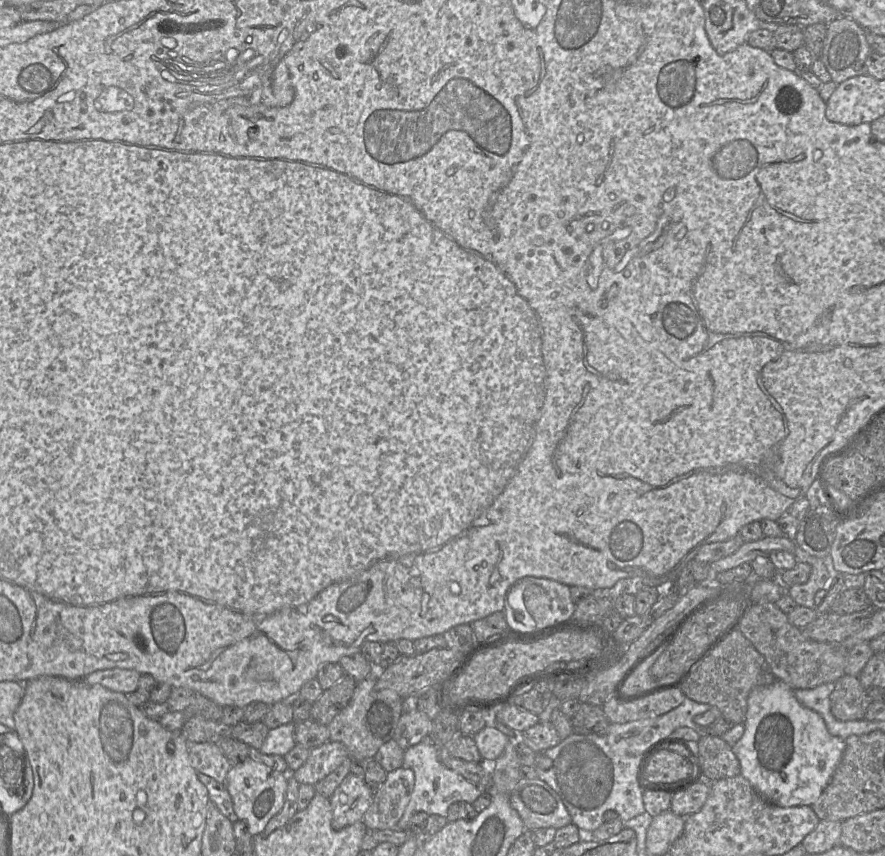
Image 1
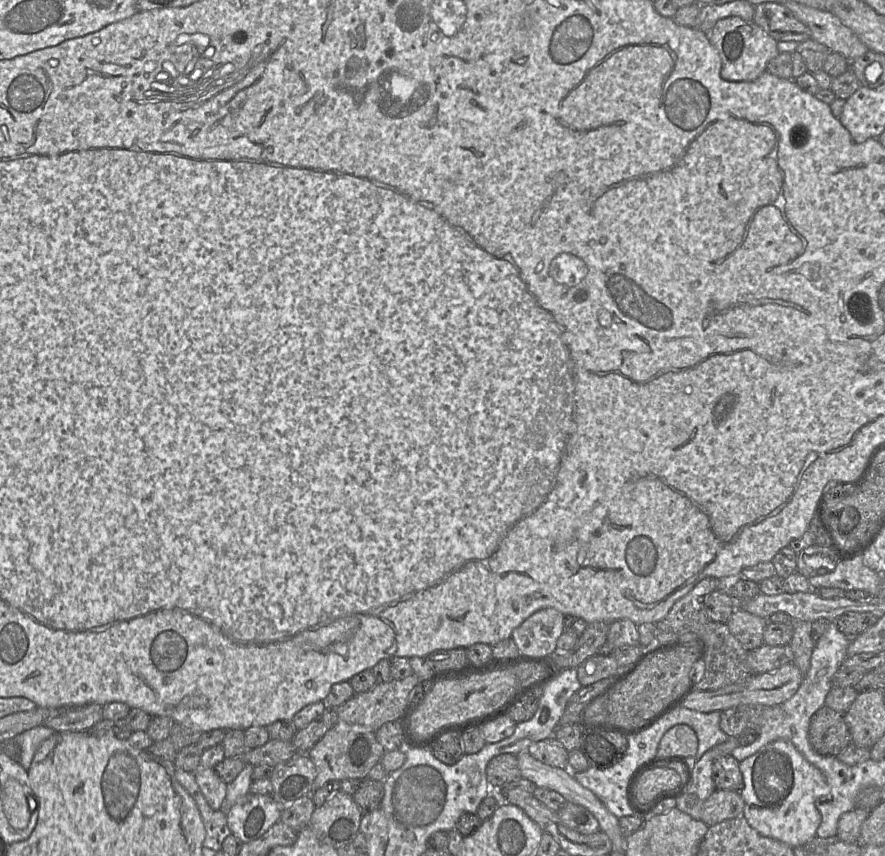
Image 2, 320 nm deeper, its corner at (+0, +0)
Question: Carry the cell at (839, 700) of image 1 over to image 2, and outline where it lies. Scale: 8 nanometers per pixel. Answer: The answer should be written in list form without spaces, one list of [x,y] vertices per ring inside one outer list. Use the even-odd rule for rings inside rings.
[[[823,705],[810,718],[808,741],[812,749],[823,756],[836,756],[851,743],[844,713]]]

